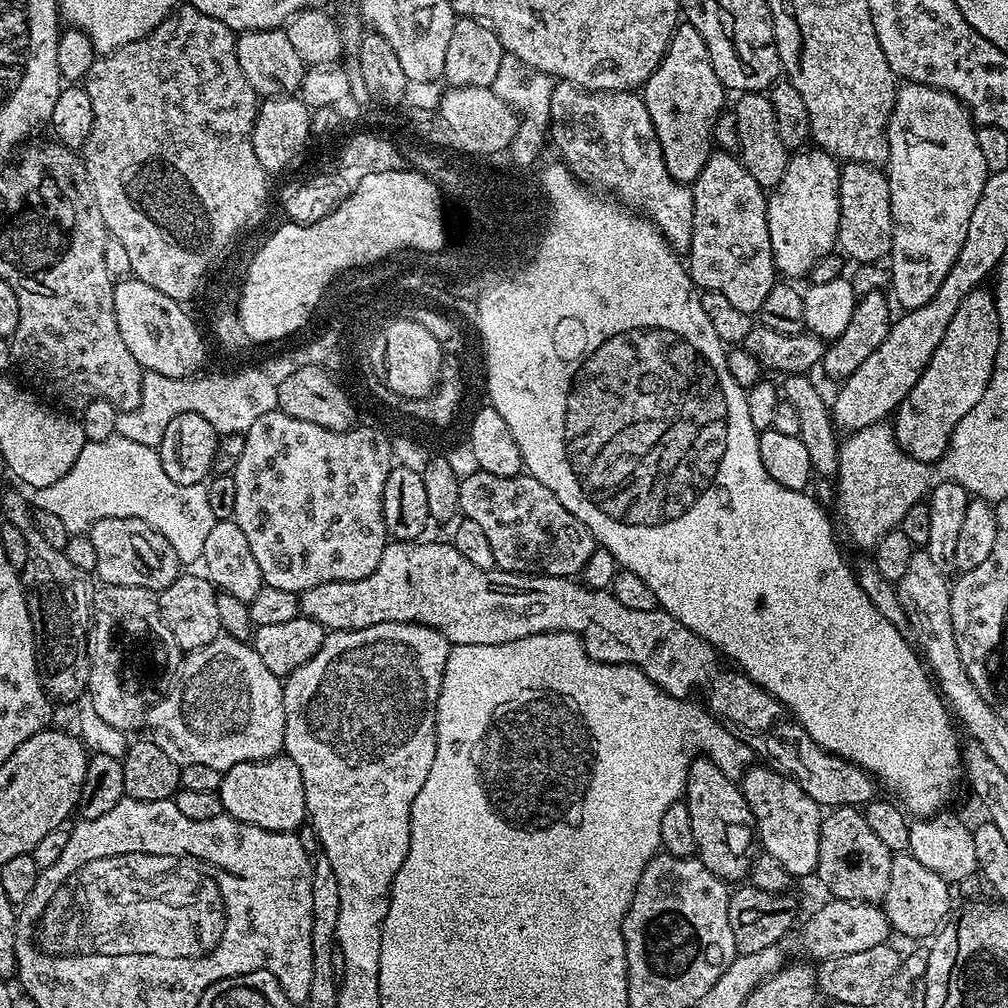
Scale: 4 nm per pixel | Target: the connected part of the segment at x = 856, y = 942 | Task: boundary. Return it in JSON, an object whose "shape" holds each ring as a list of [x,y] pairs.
{"shape":[[[835,898],[827,901],[804,925],[799,925],[795,933],[800,952],[812,962],[842,958],[842,954],[858,954],[862,950],[874,950],[874,946],[887,944],[890,940],[888,919],[883,907],[875,904],[855,904]]]}

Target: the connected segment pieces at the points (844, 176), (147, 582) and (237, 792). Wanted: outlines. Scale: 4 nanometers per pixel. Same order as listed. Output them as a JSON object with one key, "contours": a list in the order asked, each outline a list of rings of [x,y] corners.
{"contours":[[[[845,163],[840,169],[840,235],[838,248],[857,265],[875,265],[892,251],[892,211],[887,175],[871,164]]],[[[102,518],[96,521],[93,528],[88,529],[86,535],[93,543],[97,566],[94,571],[95,578],[100,579],[101,585],[110,586],[138,586],[159,594],[163,588],[170,586],[182,574],[182,565],[178,554],[174,554],[174,546],[154,526],[142,522],[138,518]]],[[[286,754],[234,766],[224,773],[219,794],[227,815],[259,828],[275,832],[296,832],[306,820],[302,774]]]]}

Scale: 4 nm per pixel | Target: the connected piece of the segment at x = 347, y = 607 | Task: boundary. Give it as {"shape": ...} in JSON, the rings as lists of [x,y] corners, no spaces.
{"shape":[[[429,538],[421,539],[419,542],[390,542],[382,550],[382,562],[378,562],[378,566],[374,566],[374,570],[366,578],[361,580],[343,580],[342,582],[322,582],[322,586],[310,586],[310,590],[299,593],[299,615],[310,618],[314,622],[318,622],[325,630],[333,632],[353,632],[354,630],[362,630],[370,626],[378,626],[386,622],[398,622],[399,624],[425,624],[428,628],[433,628],[442,633],[448,639],[449,645],[465,644],[466,646],[498,646],[506,642],[514,642],[518,638],[528,638],[534,634],[542,634],[543,632],[572,632],[579,636],[584,644],[586,654],[591,660],[597,660],[603,664],[633,664],[634,667],[640,668],[642,674],[646,674],[646,678],[650,682],[657,684],[660,689],[666,694],[670,694],[674,698],[683,700],[693,695],[692,691],[695,688],[700,688],[707,682],[708,676],[712,676],[712,685],[708,688],[708,700],[706,699],[707,711],[711,713],[713,719],[720,723],[722,727],[734,734],[734,738],[738,738],[742,742],[746,742],[746,746],[750,746],[750,750],[760,759],[766,762],[767,767],[773,768],[775,772],[780,772],[783,776],[790,776],[796,783],[802,786],[802,790],[806,790],[806,794],[810,794],[810,798],[814,798],[814,802],[823,806],[825,809],[831,810],[834,808],[842,808],[845,806],[863,806],[877,795],[876,788],[878,784],[873,777],[869,776],[864,769],[858,767],[857,764],[851,764],[849,760],[844,760],[840,756],[834,755],[832,752],[827,752],[822,746],[818,746],[818,742],[814,742],[814,738],[810,738],[810,734],[806,734],[806,730],[797,720],[790,718],[790,713],[783,704],[774,699],[764,688],[759,688],[757,684],[753,684],[749,676],[741,674],[739,671],[731,670],[732,672],[716,672],[715,664],[718,661],[718,653],[716,649],[711,648],[702,638],[698,638],[698,634],[694,634],[694,630],[686,630],[686,626],[682,626],[682,622],[678,622],[678,618],[674,618],[670,613],[663,610],[651,612],[650,610],[630,610],[626,606],[622,606],[622,602],[618,602],[618,598],[612,596],[611,591],[601,590],[599,588],[590,588],[581,586],[575,579],[567,576],[533,576],[522,572],[502,572],[493,570],[487,572],[478,566],[474,566],[474,562],[469,562],[467,558],[462,558],[462,554],[458,554],[458,550],[451,542],[444,542],[439,544],[436,540],[428,540]]]}

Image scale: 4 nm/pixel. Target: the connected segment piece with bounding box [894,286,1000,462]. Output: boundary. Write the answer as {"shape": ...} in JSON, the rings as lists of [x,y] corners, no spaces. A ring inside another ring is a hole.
{"shape":[[[987,287],[976,288],[958,306],[938,350],[930,358],[924,373],[914,382],[910,394],[894,413],[896,442],[914,460],[935,462],[944,455],[954,430],[986,394],[1000,345],[1000,327],[996,297]]]}

